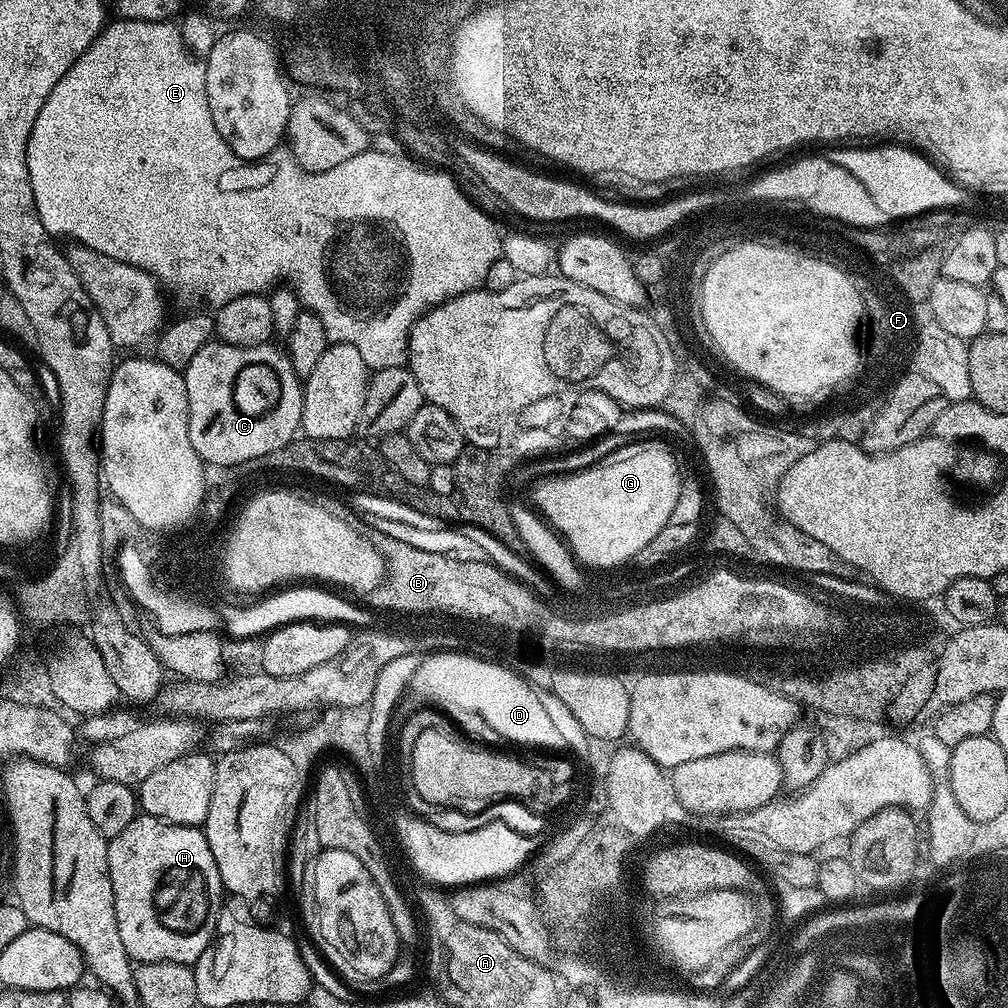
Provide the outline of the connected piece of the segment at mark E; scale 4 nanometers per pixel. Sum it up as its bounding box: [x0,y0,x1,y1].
[28,20,504,370]

